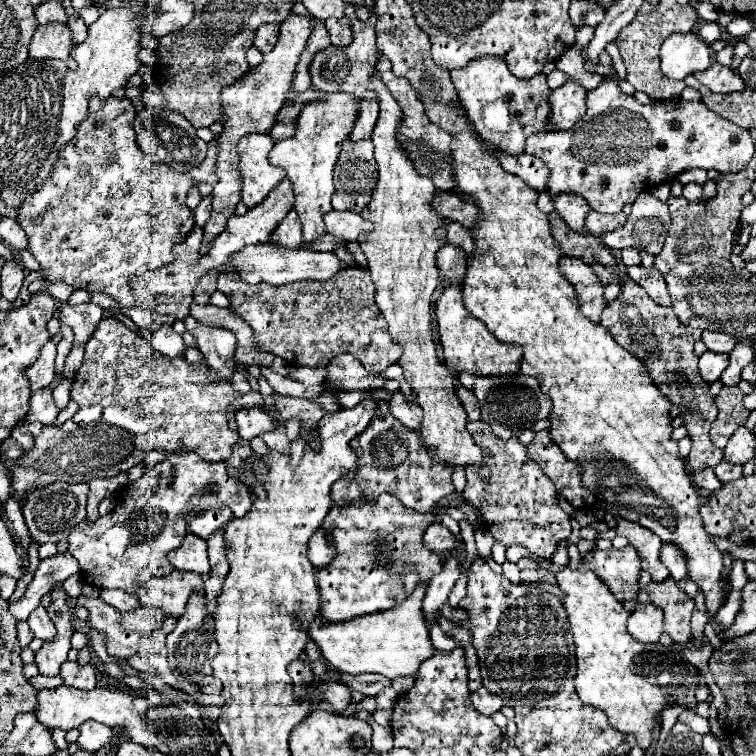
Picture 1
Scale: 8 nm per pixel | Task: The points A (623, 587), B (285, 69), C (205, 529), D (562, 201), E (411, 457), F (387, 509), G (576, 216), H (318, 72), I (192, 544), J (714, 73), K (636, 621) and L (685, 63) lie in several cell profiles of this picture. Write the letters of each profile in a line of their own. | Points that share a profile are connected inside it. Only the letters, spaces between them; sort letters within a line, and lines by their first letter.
A
B
C
D G
E
F
H
I
J
K
L

